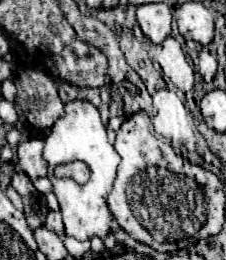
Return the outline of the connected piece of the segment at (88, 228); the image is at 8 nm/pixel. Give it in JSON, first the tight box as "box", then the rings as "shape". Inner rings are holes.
{"box":[43,100,121,240],"shape":[[[71,100],[65,104],[65,114],[53,124],[45,138],[43,158],[49,162],[49,180],[53,182],[53,192],[59,200],[65,234],[77,240],[87,240],[91,236],[105,238],[109,232],[109,224],[113,216],[105,206],[105,194],[111,190],[113,180],[117,176],[117,166],[121,162],[119,154],[115,152],[113,144],[107,140],[107,130],[101,122],[99,110],[95,104],[87,100]],[[83,160],[91,168],[91,180],[85,186],[79,186],[73,180],[55,180],[53,168],[63,162]]]}

